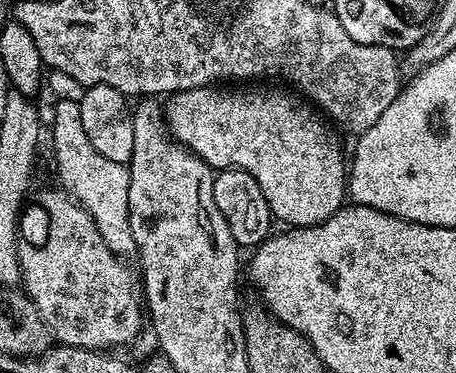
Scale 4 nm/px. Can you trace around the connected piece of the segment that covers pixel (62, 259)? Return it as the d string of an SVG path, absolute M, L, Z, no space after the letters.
M56 189L42 190L23 206L20 215L16 253L20 256L23 292L36 304L49 333L59 344L108 351L111 345L135 342L142 332L142 297L137 282L132 282L132 273L124 266L127 264L106 247L91 215L67 193Z

